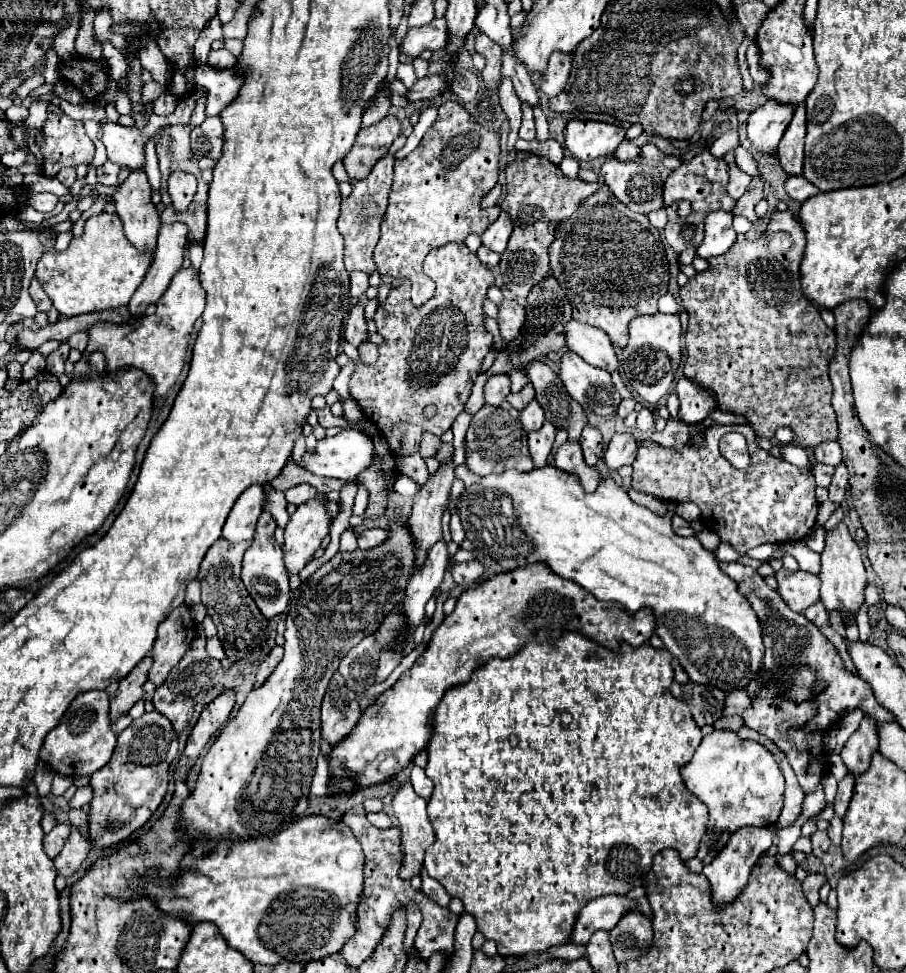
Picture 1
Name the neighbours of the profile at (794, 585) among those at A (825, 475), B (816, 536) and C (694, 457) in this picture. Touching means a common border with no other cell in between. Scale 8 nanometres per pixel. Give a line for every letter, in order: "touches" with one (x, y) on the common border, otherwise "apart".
A: apart
B: apart
C: apart

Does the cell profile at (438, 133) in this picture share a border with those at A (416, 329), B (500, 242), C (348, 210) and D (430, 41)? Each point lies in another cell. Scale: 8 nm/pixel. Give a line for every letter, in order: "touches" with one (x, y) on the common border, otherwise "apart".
A: touches (427, 275)
B: touches (490, 223)
C: touches (384, 215)
D: apart

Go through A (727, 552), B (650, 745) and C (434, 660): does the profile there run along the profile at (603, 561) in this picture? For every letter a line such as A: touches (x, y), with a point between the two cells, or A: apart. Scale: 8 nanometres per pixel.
A: touches (716, 556)
B: touches (670, 653)
C: touches (588, 591)

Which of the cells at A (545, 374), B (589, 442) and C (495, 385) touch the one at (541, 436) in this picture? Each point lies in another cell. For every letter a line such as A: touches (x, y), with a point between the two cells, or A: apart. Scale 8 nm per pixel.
A: touches (551, 423)
B: apart
C: apart

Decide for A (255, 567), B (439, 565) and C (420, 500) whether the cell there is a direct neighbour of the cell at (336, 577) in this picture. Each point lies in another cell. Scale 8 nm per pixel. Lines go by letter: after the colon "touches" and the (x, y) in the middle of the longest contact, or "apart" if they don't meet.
A: touches (289, 604)
B: touches (406, 586)
C: touches (414, 542)

